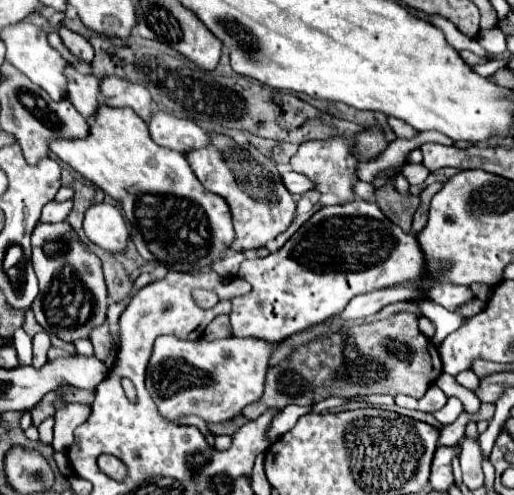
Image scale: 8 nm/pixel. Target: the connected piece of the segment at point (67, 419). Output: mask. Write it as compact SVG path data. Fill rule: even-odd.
M65 403L59 407L54 415L54 434L52 446L55 451L66 451L74 441L75 427L79 427L87 417L91 409L81 403Z

